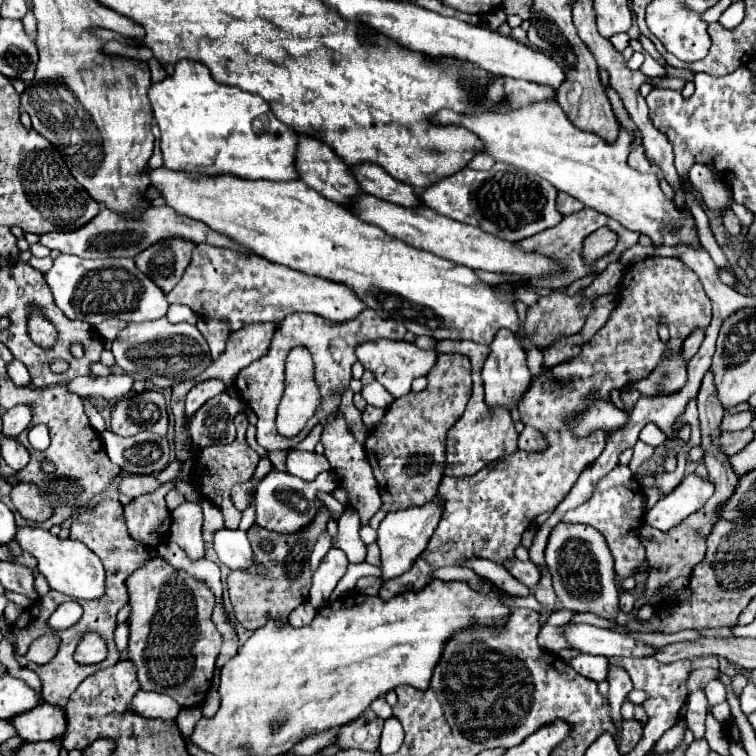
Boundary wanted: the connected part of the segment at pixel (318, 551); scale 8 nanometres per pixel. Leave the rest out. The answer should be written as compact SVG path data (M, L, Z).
M324 532L317 540L313 551L310 555L310 567L312 571L315 571L321 563L323 557L332 547L331 536L328 532Z

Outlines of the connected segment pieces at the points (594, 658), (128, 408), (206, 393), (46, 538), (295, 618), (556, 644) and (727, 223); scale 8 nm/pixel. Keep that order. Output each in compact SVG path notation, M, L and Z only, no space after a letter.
M580 653L570 661L570 665L584 677L592 677L594 681L606 681L608 675L608 659L600 655Z
M144 391L142 395L136 395L130 401L122 401L112 409L112 431L120 437L132 437L140 431L166 435L166 429L166 401L158 391Z
M218 379L202 381L202 383L198 383L194 389L190 389L190 393L188 393L188 397L186 397L186 411L184 411L184 421L186 421L184 427L186 427L186 435L188 435L188 437L190 437L188 425L190 425L190 419L194 417L194 413L196 413L208 399L212 399L212 397L224 393L224 389L226 389L226 385L224 385L222 381L218 381Z
M18 527L18 533L14 537L20 547L28 553L32 553L38 561L40 573L48 579L50 587L70 595L74 599L84 599L84 601L94 601L104 595L104 581L106 581L106 571L102 561L80 541L72 539L58 539L50 531L38 529L38 527Z
M302 603L298 609L294 609L294 611L290 613L288 623L290 623L290 625L294 625L294 627L302 627L302 625L310 623L310 621L314 619L314 615L316 615L314 607L312 607L310 603Z
M546 625L540 629L538 643L542 645L542 649L550 653L558 653L560 649L572 649L572 645L562 635L562 627L552 627L552 625Z
M730 209L730 211L726 211L726 213L722 215L722 221L724 221L724 227L726 227L726 231L728 231L728 233L732 233L732 235L738 235L738 233L740 233L742 225L740 225L740 221L738 221L738 217L734 215L734 211L732 211L732 209Z

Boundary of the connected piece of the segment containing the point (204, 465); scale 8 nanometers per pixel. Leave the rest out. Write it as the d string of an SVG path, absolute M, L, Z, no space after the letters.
M238 413L234 417L234 425L236 425L236 439L230 445L214 445L214 447L206 447L198 453L194 469L192 469L192 479L200 485L204 497L208 497L224 515L224 527L228 529L238 529L240 523L240 511L234 507L232 499L230 499L230 489L234 483L242 483L248 481L254 475L254 469L258 465L258 453L252 451L246 443L246 429L248 429L248 417L246 413Z

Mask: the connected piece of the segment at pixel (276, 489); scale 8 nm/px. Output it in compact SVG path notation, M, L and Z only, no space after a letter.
M272 469L258 483L258 489L256 489L256 523L254 525L282 533L282 535L298 533L300 529L308 527L310 521L314 521L314 517L316 517L316 509L314 509L316 493L318 491L332 493L336 487L338 487L338 479L334 477L332 471L320 473L318 481L314 481L314 485L310 485L308 481L302 481L290 473L280 473L280 471Z

